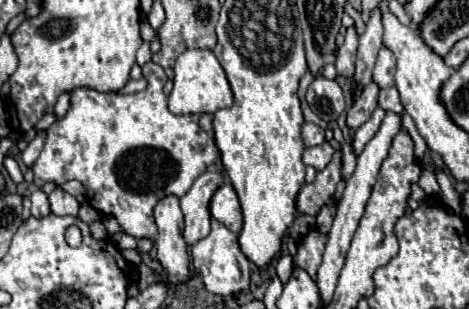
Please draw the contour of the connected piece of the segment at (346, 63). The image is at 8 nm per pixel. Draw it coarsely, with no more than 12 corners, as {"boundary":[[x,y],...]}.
{"boundary":[[356,27],[346,31],[346,41],[338,49],[338,75],[352,79],[358,49]]}

